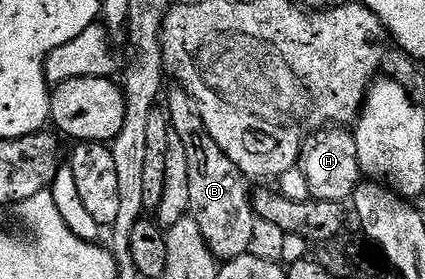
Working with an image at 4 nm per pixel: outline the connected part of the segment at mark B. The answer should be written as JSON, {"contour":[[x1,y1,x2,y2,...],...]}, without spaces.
{"contour":[[174,87,168,97,169,93,165,98,165,108,168,110,170,127,173,133,180,135,180,143,184,143,188,158,189,216,200,227,200,233,219,262,247,256,251,252,250,244,254,241,256,226,251,182,242,174,240,167,236,167,236,163,232,163,232,159,220,151,216,139,208,135,208,127,204,127,204,119,195,101,181,87]]}

